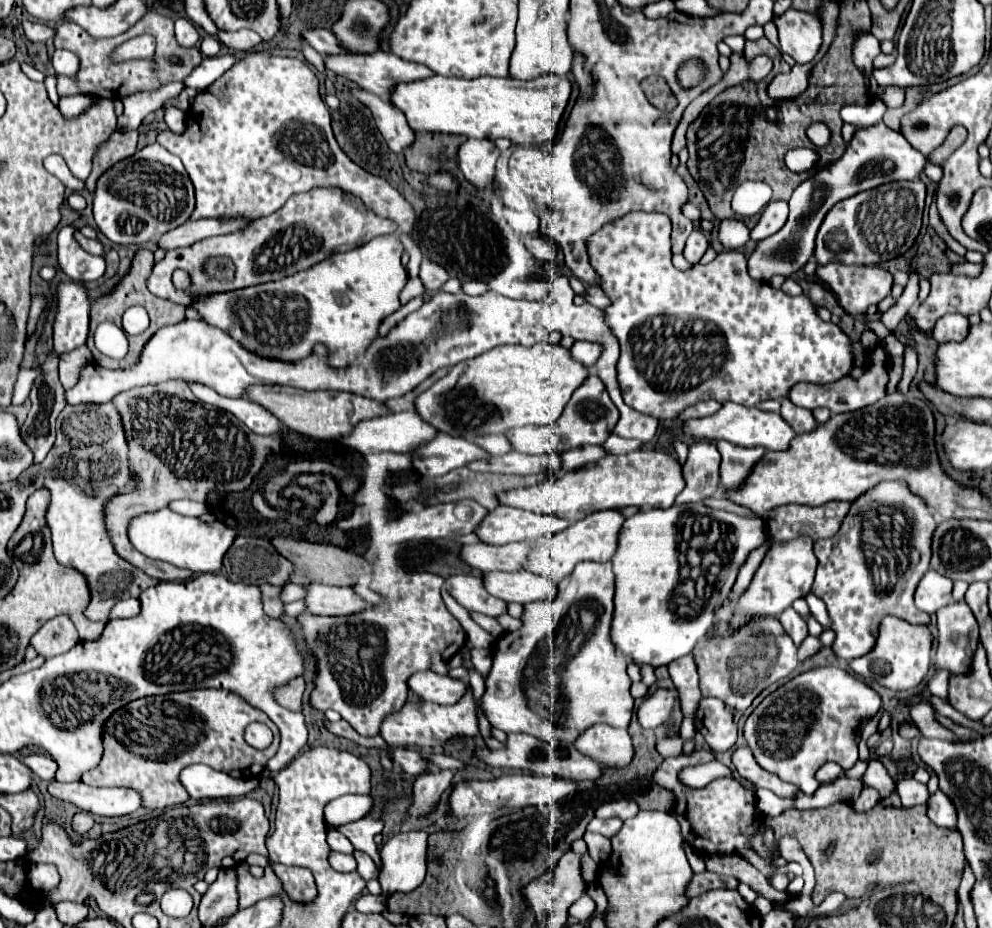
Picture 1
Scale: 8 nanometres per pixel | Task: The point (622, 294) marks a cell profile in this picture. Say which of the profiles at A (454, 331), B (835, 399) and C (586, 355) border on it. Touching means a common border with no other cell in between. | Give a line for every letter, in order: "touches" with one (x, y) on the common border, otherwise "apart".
A: touches (617, 374)
B: touches (816, 382)
C: apart

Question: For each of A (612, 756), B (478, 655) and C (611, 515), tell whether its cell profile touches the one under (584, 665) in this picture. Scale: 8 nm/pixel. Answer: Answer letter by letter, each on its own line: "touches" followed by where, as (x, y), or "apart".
A: touches (601, 723)
B: touches (491, 665)
C: touches (583, 561)

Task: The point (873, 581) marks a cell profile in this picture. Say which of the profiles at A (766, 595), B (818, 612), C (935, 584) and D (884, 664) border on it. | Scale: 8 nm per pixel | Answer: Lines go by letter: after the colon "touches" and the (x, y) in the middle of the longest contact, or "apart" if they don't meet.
A: touches (816, 566)
B: touches (826, 607)
C: touches (914, 593)
D: touches (878, 632)

